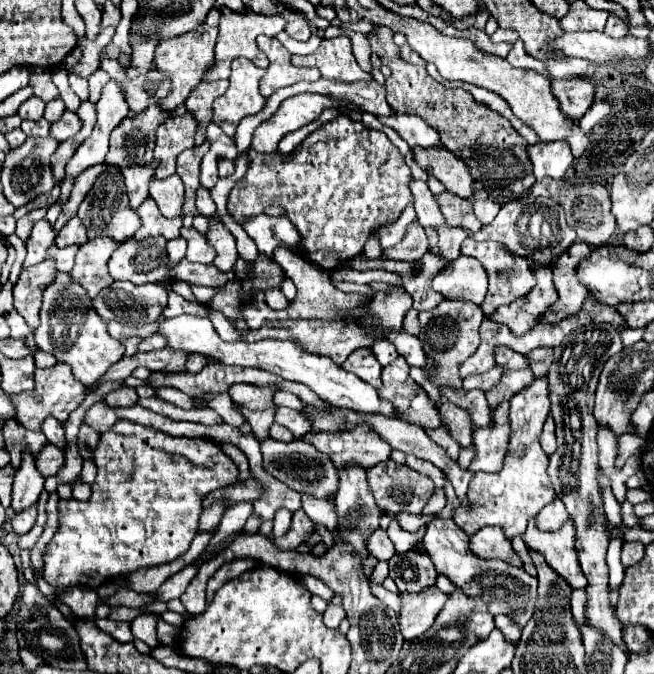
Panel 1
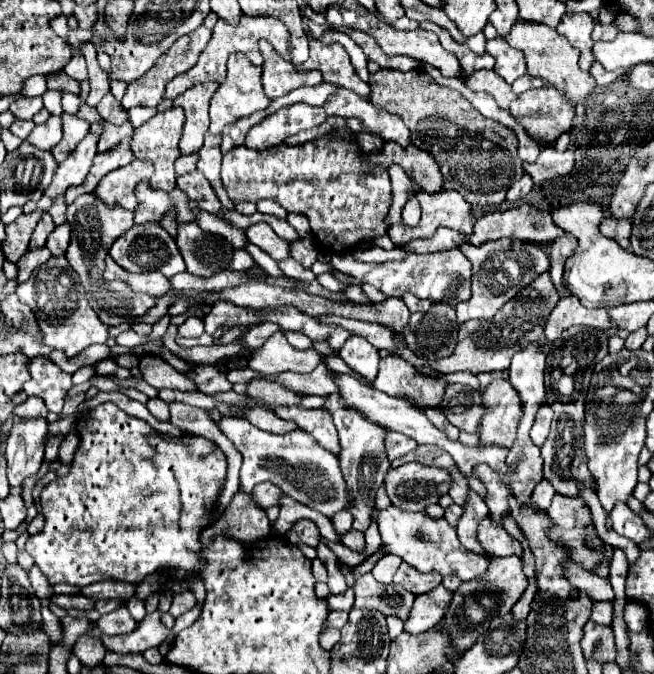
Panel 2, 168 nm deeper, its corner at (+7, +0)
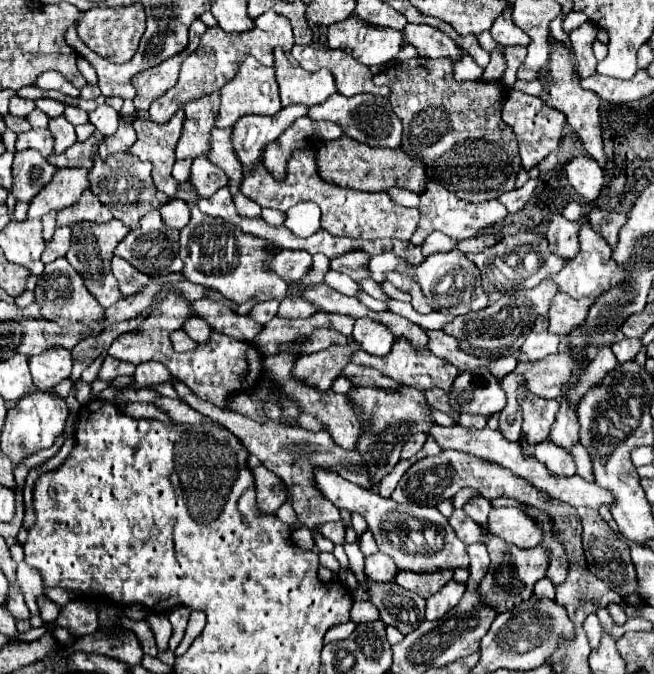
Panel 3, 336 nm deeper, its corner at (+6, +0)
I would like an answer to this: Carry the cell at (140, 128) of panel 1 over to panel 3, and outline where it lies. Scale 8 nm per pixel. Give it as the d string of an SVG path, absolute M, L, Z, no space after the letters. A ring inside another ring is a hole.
M96 130L86 142L76 142L74 146L70 146L70 150L66 150L58 156L52 154L50 162L54 162L54 166L86 166L88 170L92 170L94 156L96 156L98 146L104 138L106 136Z

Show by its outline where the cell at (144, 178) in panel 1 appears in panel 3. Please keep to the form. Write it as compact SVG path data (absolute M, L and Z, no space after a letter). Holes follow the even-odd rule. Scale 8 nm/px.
M86 190L74 206L58 212L58 226L72 226L74 222L108 222L112 218L112 208L102 204L98 194Z

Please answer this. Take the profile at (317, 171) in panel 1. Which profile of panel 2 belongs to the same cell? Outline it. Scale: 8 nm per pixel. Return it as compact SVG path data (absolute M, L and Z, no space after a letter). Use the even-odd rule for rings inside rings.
M333 134L333 138L321 138L313 140L303 146L289 146L279 144L269 150L249 150L245 146L239 146L223 156L223 186L229 194L229 198L237 202L259 202L263 198L269 198L277 204L281 204L287 212L305 214L311 222L311 232L315 236L315 244L319 252L323 254L339 254L349 252L361 242L369 238L385 236L389 230L387 214L391 208L391 182L389 174L381 170L379 166L369 166L361 154L357 154L359 146L345 138L347 134Z

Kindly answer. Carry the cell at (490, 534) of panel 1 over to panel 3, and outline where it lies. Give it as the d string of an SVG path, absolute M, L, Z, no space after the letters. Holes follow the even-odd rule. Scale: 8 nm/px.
M520 508L490 510L488 532L518 548L534 548L542 540L542 532L536 522Z

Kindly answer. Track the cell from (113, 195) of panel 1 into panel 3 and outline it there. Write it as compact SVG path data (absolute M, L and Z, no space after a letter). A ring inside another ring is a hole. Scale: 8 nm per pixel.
M110 220L106 224L86 224L86 222L78 222L72 226L72 244L70 250L66 254L68 262L72 264L72 268L84 278L86 288L90 290L90 294L98 300L98 304L106 310L110 304L114 304L116 300L126 298L120 290L118 290L118 282L112 278L112 274L106 268L106 252L112 252L118 242L130 232L130 228L126 228L120 220Z

